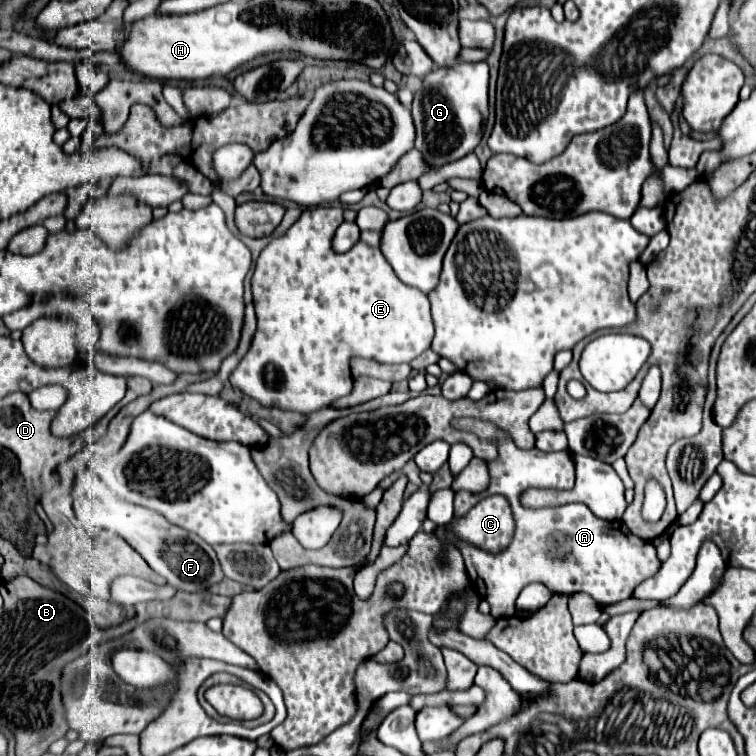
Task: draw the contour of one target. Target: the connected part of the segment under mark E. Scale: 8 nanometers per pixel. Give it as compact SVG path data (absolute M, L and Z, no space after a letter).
M330 206L304 210L298 222L292 224L284 236L274 238L256 262L252 292L258 330L248 354L232 372L230 384L234 390L258 400L264 408L280 408L302 414L330 408L332 402L352 392L352 358L380 360L380 352L396 352L396 358L414 360L430 348L434 326L428 296L418 288L410 288L400 282L380 248L370 248L364 242L358 242L358 246L346 254L336 254L332 250L332 236L344 222L342 214L342 208Z

